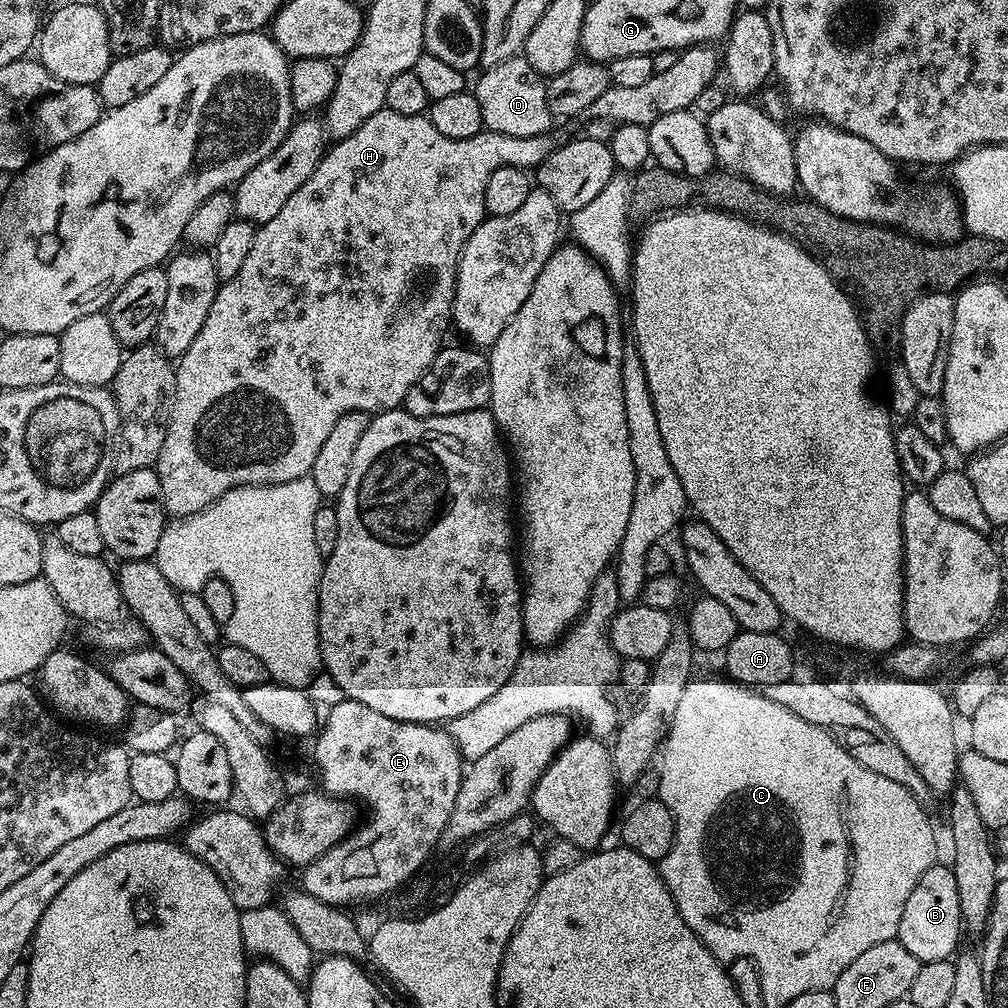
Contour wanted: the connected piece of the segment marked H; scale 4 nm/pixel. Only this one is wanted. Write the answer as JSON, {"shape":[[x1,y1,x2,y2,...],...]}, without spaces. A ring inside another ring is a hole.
{"shape":[[385,107,378,110,378,114,370,114,370,118,366,118,366,122,354,130,354,134,335,141,325,151,314,174,310,174,310,178,306,178,306,182,302,182,302,186,290,194,290,199,286,206,282,206,282,210,278,210,278,215,257,227,254,246,250,246,250,254,246,254,242,270,238,270,234,278,221,283,220,289,216,291,214,306,210,306,210,314,206,314,202,330,198,330,198,338,190,342,190,350,186,350,186,354,178,357,175,365,176,392,170,397,168,429,155,466,165,513,172,518,192,516,235,488,249,484,294,482,294,478,302,478,311,473,314,458,318,458,318,450,322,450,322,442,326,442,330,429,334,427,334,422,338,422,338,418,342,418,342,414,379,414,399,409,410,386,414,386,414,382,426,374,430,362,434,362,445,343,444,331,450,328,460,255,470,234,474,234,474,230,478,230,480,223,486,219,484,199,490,174,502,166,525,170,539,168,542,161,552,153,552,138,548,134,534,138,514,138,510,134,487,130,474,134,474,138,446,138,446,134,441,134,430,123,427,115,398,114]]}

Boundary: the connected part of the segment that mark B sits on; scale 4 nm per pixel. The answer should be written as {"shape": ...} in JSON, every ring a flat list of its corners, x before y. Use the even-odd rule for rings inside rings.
{"shape":[[937,862,918,878,918,886,910,890,910,898,902,906,902,918,898,922,896,939,918,958,921,964,949,959,961,947,960,899,958,898,958,882,954,878,951,867,947,863]]}

